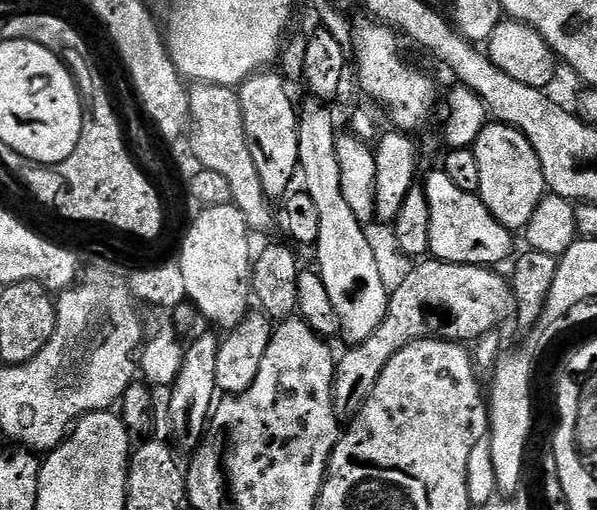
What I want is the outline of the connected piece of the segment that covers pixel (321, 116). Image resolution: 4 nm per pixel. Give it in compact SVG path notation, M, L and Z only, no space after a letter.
M307 98L301 104L301 115L299 118L299 129L297 130L297 150L299 151L299 172L301 173L302 191L313 198L317 210L321 214L321 234L313 246L313 252L319 259L317 271L321 282L325 282L325 290L329 290L329 302L333 302L333 310L339 319L339 336L347 339L348 345L360 344L381 326L381 322L387 313L387 298L389 295L389 284L383 281L383 272L379 269L379 260L375 257L375 248L367 237L368 229L353 214L349 202L345 202L345 194L341 194L341 165L337 162L337 142L335 137L335 120L326 103L314 98Z

